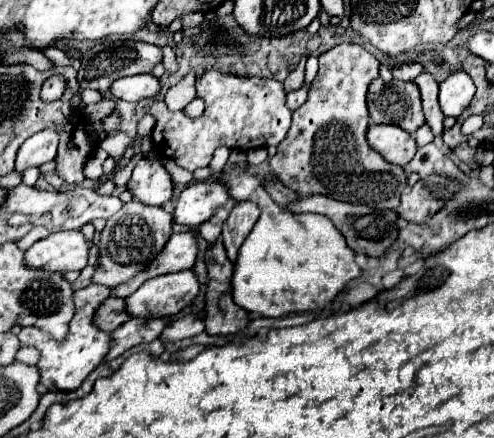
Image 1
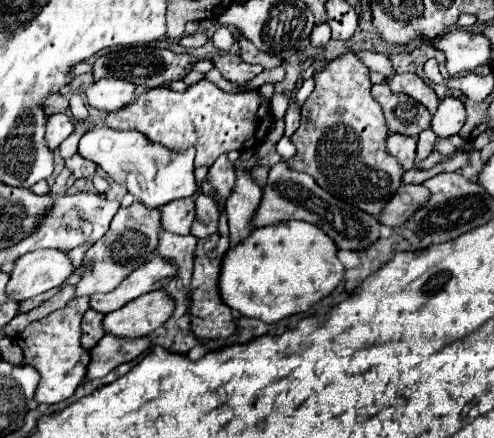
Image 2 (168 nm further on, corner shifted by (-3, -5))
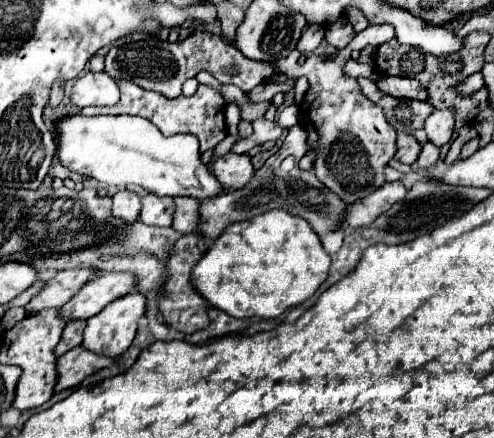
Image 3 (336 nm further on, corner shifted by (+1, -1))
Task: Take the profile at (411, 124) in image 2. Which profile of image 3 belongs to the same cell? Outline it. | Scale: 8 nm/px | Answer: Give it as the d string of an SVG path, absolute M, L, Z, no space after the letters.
M358 77L358 85L362 93L374 101L376 105L382 107L388 123L398 131L398 133L412 133L416 129L424 127L426 117L434 111L428 101L412 101L412 99L396 99L388 97L386 93L380 93L376 89L376 83L372 79L362 79Z

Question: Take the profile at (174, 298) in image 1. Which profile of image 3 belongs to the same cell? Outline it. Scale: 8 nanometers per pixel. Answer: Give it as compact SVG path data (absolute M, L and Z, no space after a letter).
M128 293L120 301L112 301L112 305L106 305L96 317L88 319L82 345L100 355L108 355L108 357L122 355L136 337L138 321L144 317L144 309L146 309L146 301L142 293Z

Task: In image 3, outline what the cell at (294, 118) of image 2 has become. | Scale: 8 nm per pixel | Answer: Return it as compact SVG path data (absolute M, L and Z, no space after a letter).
M294 125L286 131L282 147L272 157L268 157L264 167L256 171L256 175L244 189L234 193L222 193L208 201L202 201L200 205L202 221L198 225L198 231L208 239L218 239L228 225L248 221L272 209L286 209L288 213L306 219L318 235L340 231L340 217L344 217L346 203L328 189L320 189L320 181L314 177L312 171L302 171L298 167L298 159L304 153L306 153L306 131L300 125Z

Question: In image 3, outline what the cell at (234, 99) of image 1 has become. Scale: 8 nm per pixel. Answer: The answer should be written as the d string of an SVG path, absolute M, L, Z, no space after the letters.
M118 81L120 85L120 101L112 107L84 107L82 113L84 115L140 115L148 121L152 121L164 135L176 135L176 133L192 133L198 137L200 141L200 153L212 149L214 145L218 145L224 139L224 121L222 121L222 109L224 109L224 97L208 87L208 85L200 85L198 91L190 97L174 97L168 99L156 91L146 91L140 89L138 85L130 83L130 81Z

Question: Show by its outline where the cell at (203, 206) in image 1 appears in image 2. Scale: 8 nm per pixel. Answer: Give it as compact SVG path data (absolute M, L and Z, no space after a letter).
M176 199L168 205L158 207L160 211L160 223L164 231L176 233L176 235L188 235L192 221L194 221L194 199Z

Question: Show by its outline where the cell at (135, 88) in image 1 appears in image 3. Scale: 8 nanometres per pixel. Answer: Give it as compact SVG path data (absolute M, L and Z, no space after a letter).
M86 73L76 79L72 89L72 105L88 107L88 105L114 105L120 99L120 89L116 79L108 77L108 73Z

